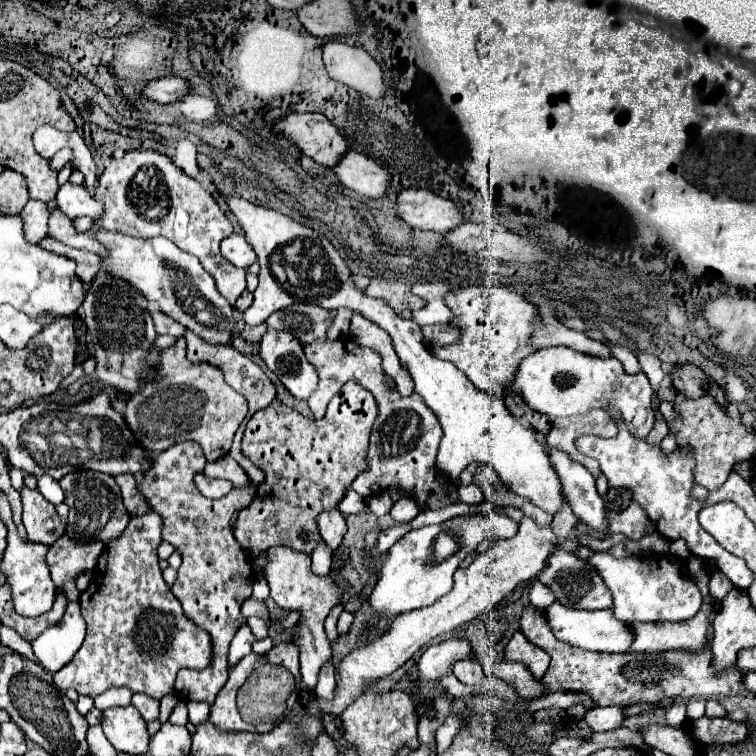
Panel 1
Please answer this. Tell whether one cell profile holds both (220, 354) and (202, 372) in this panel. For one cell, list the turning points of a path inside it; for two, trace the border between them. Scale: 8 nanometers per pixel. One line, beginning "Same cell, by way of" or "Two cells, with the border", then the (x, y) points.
Two cells, with the border (183, 338), (187, 343), (188, 359), (195, 362), (208, 360), (209, 364), (221, 369), (225, 382), (234, 391), (241, 393), (248, 404)

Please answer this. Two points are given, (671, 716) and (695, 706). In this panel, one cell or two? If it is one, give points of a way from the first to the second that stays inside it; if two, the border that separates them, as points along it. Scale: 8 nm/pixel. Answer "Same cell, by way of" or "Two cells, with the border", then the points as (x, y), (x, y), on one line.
Two cells, with the border (686, 701), (686, 717), (688, 722)

